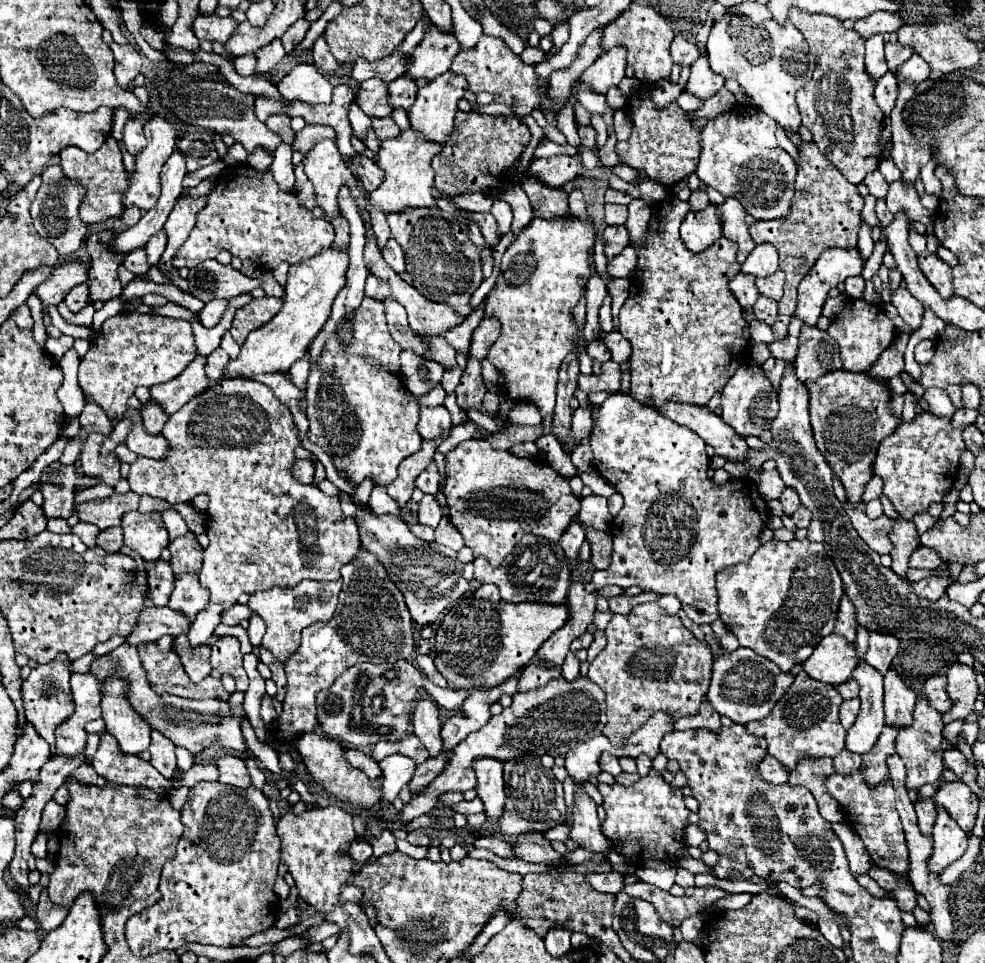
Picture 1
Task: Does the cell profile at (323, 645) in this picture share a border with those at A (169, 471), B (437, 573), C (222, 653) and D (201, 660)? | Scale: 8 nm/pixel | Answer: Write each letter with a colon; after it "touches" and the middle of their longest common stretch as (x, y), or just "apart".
A: touches (348, 563)
B: touches (392, 581)
C: apart
D: apart

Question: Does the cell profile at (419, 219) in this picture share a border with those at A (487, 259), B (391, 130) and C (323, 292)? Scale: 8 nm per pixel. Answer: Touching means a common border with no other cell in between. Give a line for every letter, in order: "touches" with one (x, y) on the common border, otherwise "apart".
A: touches (481, 262)
B: apart
C: apart

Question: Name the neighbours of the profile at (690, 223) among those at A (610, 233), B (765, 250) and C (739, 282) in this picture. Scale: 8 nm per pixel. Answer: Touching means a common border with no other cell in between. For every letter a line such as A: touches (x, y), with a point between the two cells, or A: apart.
A: apart
B: apart
C: apart

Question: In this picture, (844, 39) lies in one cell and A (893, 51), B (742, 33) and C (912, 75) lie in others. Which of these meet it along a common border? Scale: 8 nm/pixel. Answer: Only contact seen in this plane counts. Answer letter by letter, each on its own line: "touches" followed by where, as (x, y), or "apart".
A: apart
B: touches (812, 70)
C: apart

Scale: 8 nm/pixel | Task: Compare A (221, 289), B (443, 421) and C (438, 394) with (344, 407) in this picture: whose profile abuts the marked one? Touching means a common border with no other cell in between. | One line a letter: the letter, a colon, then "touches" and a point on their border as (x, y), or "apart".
A: apart
B: touches (417, 423)
C: touches (415, 401)

